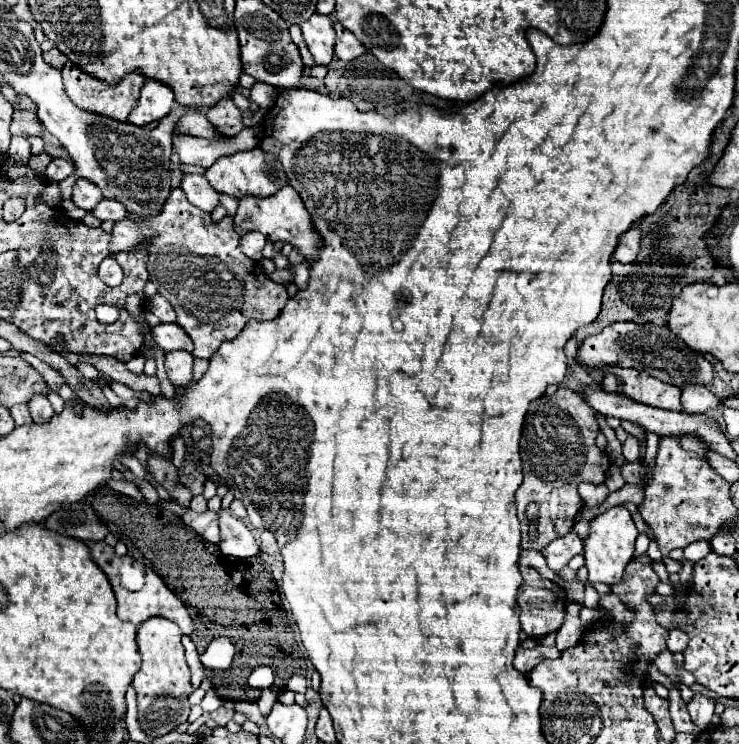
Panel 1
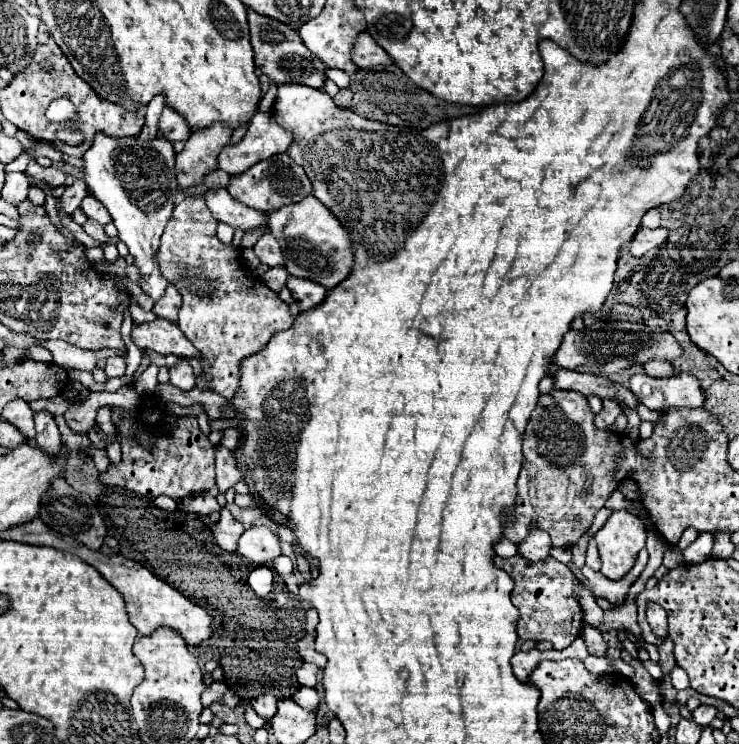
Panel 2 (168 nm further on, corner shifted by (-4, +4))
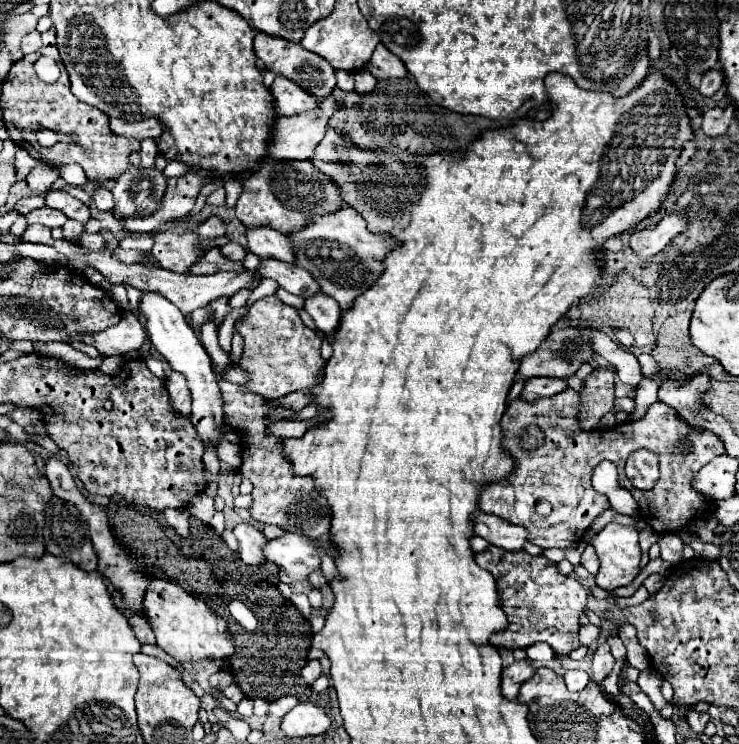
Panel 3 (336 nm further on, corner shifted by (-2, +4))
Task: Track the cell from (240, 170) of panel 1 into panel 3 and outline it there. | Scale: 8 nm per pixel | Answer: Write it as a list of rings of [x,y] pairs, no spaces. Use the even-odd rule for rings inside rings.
[[[269,159],[259,165],[259,171],[255,171],[249,179],[243,181],[243,193],[235,207],[235,215],[245,227],[271,225],[273,229],[281,231],[283,235],[291,235],[293,231],[301,231],[301,227],[305,227],[305,223],[309,223],[309,219],[313,215],[333,213],[333,211],[339,211],[341,207],[343,207],[341,189],[337,187],[337,183],[331,177],[327,177],[317,167],[313,167],[311,161],[271,161]]]

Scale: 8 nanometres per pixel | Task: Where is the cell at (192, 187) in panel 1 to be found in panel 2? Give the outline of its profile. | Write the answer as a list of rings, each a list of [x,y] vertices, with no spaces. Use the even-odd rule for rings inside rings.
[[[225,187],[207,189],[205,203],[217,221],[223,221],[231,227],[241,227],[243,231],[249,231],[249,229],[265,225],[261,211],[255,211],[255,209],[245,207],[243,203],[231,199],[231,195]]]

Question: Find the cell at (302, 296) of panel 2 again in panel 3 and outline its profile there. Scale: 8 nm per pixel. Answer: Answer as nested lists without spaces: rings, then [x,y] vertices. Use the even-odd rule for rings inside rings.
[[[317,293],[309,301],[305,301],[305,311],[311,315],[317,329],[323,331],[325,335],[331,335],[333,331],[337,331],[337,323],[341,323],[339,303],[325,293]]]

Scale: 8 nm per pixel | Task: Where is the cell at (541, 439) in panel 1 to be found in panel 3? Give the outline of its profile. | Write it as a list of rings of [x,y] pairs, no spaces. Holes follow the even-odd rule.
[[[565,389],[553,397],[537,399],[531,403],[531,415],[523,415],[521,419],[521,399],[515,399],[503,419],[501,419],[501,433],[503,433],[503,449],[511,455],[515,461],[515,473],[509,477],[489,483],[489,487],[481,489],[481,497],[477,499],[477,507],[485,513],[503,517],[511,523],[519,523],[515,517],[513,503],[539,503],[539,501],[549,501],[551,503],[551,513],[549,513],[549,527],[543,529],[539,525],[527,527],[529,531],[529,541],[541,549],[549,547],[559,547],[567,549],[583,539],[587,533],[591,521],[601,515],[605,509],[609,509],[609,501],[605,495],[597,493],[591,485],[591,475],[593,469],[601,461],[611,461],[617,465],[619,471],[619,485],[627,489],[637,505],[641,517],[645,517],[647,525],[663,535],[663,533],[673,533],[683,527],[687,527],[695,515],[699,517],[701,513],[707,513],[709,509],[709,499],[705,499],[701,493],[697,493],[691,487],[693,475],[709,463],[709,459],[723,455],[723,443],[713,435],[711,431],[697,433],[693,431],[685,421],[681,421],[673,407],[657,401],[653,403],[643,419],[637,421],[627,421],[611,429],[597,429],[597,431],[581,431],[577,423],[577,413],[579,413],[579,395],[573,389]],[[529,423],[535,423],[543,429],[547,435],[545,445],[533,451],[525,451],[519,447],[519,437],[525,431]],[[637,449],[649,449],[657,453],[661,459],[661,479],[655,483],[651,491],[639,491],[631,485],[631,481],[625,475],[625,461],[627,457],[637,451]]]

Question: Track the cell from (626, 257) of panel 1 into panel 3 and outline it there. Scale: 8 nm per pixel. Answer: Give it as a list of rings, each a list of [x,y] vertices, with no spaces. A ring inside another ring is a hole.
[[[681,213],[665,215],[653,229],[643,229],[631,235],[631,249],[639,257],[653,257],[667,247],[667,243],[687,231],[687,217]]]

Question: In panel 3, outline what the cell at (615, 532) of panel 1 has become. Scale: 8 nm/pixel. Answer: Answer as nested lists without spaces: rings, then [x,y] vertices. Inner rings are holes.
[[[609,523],[601,533],[589,539],[601,561],[595,583],[605,591],[629,585],[641,571],[639,533],[633,525]]]

